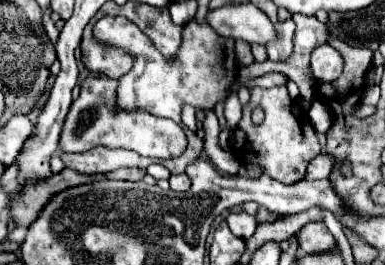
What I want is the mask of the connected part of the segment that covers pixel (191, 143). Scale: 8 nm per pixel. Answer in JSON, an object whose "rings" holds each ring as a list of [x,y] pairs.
{"rings":[[[124,17],[100,19],[94,25],[94,37],[112,47],[122,47],[122,49],[126,47],[126,51],[134,55],[132,71],[118,79],[118,105],[128,111],[144,109],[150,115],[170,117],[184,129],[188,137],[188,149],[176,159],[160,161],[164,167],[170,169],[170,173],[184,173],[186,165],[192,163],[202,153],[202,141],[198,139],[198,135],[190,133],[182,124],[182,107],[192,105],[196,109],[214,109],[218,101],[224,101],[228,97],[228,91],[238,75],[234,39],[222,39],[220,35],[216,35],[216,31],[210,25],[190,21],[184,25],[182,45],[178,49],[178,55],[166,59],[164,55],[160,55],[158,49],[154,49],[150,39]]]}

